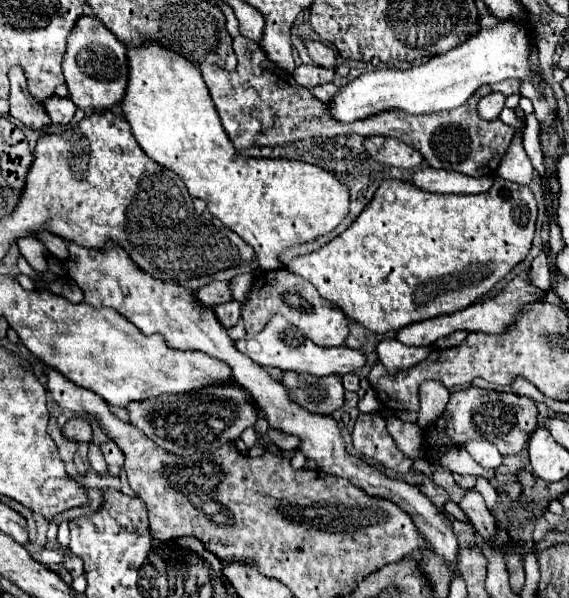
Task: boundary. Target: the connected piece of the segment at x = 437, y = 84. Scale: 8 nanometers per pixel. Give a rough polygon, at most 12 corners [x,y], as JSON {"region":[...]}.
{"region":[[533,18],[479,30],[411,70],[363,72],[341,122],[453,110],[509,78],[541,88]]}

